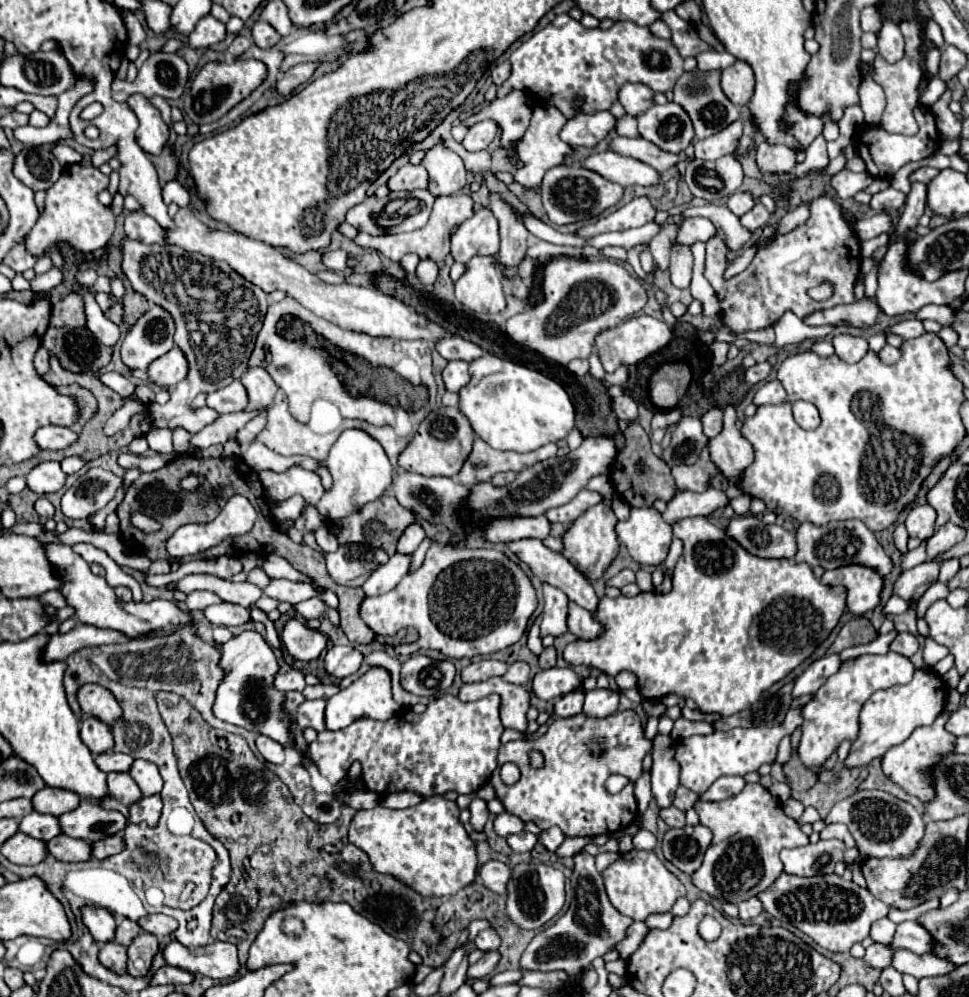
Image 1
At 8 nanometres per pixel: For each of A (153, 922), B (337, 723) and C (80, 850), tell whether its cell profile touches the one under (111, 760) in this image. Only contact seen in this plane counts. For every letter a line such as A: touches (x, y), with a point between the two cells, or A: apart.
A: apart
B: apart
C: apart

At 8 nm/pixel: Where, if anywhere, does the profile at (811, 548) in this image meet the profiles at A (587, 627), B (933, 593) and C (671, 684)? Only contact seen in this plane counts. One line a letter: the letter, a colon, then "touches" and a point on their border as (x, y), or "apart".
A: apart
B: apart
C: touches (803, 562)

